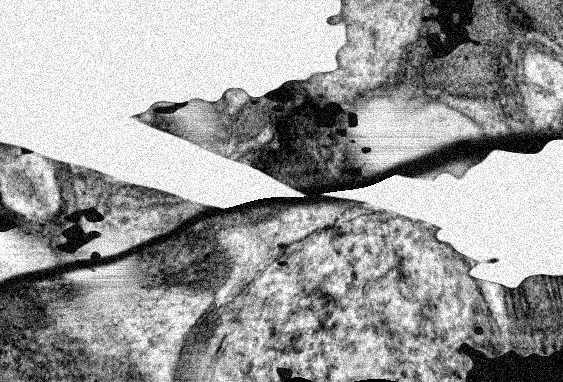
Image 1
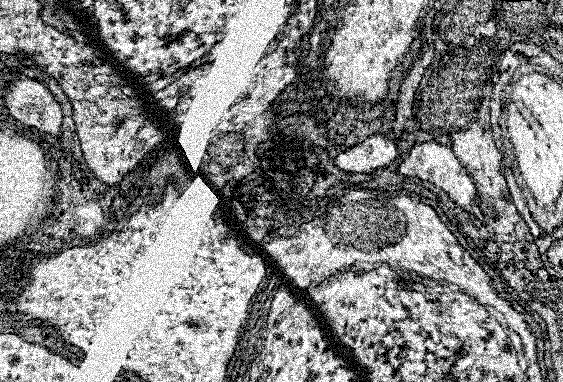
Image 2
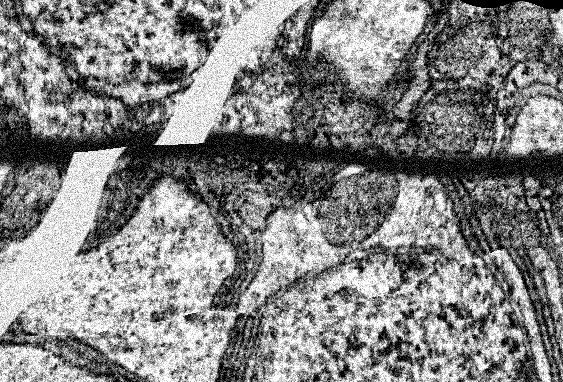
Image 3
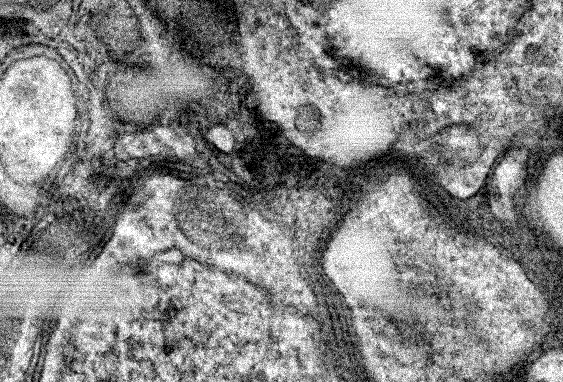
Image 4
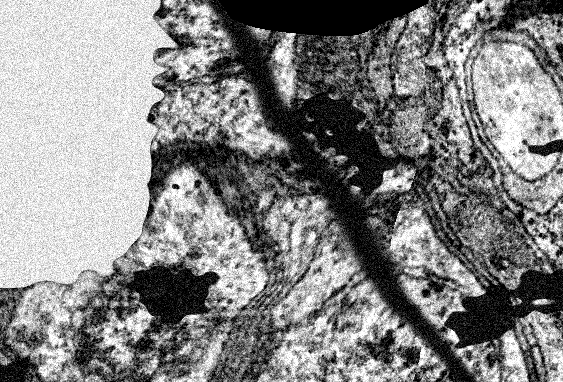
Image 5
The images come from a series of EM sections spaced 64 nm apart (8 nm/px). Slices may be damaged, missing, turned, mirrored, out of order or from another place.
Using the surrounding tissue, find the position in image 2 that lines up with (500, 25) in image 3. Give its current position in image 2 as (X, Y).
(492, 2)

